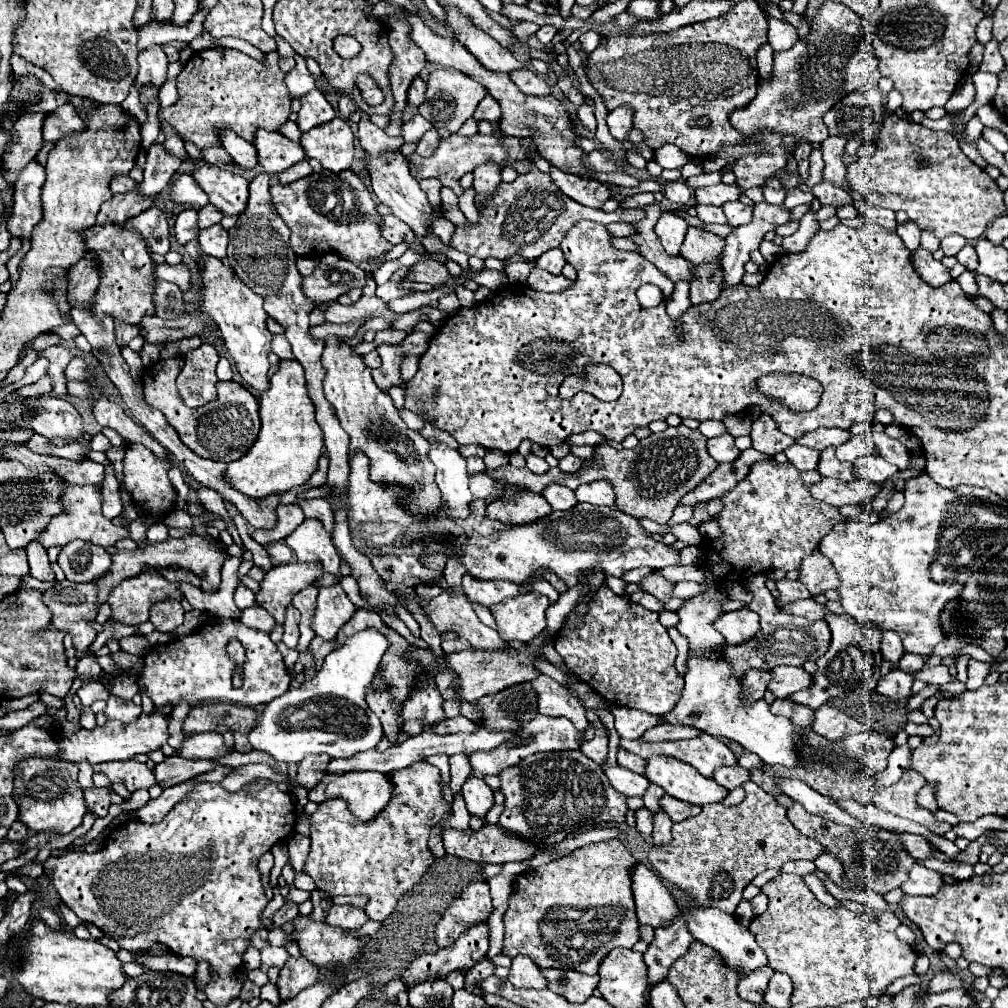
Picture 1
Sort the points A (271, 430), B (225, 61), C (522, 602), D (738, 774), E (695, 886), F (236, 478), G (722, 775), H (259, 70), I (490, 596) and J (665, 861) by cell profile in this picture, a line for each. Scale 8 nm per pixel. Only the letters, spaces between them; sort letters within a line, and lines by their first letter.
A F
B H
C
D G
E J
I

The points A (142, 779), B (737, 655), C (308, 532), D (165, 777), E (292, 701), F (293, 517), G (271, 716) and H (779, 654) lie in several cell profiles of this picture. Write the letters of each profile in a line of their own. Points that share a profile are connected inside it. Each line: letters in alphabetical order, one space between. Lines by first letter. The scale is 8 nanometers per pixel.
A
B H
C
D
E G
F

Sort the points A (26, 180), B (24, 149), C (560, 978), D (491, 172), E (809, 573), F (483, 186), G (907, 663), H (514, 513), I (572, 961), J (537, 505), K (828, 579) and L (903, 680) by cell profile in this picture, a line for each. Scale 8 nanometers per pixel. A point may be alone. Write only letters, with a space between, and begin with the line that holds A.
A
B
C
D F
E K
G
H J
I
L

